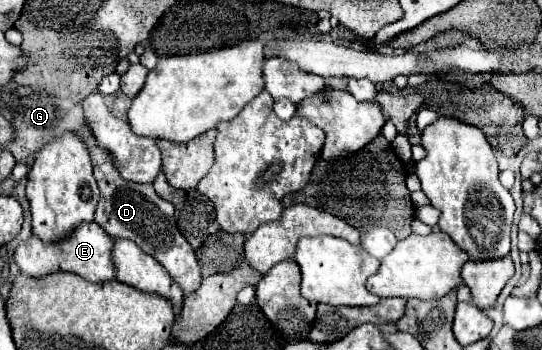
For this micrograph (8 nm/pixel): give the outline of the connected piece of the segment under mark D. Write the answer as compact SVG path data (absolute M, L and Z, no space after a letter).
M87 139L87 149L91 153L91 161L95 167L95 177L97 185L101 191L97 209L95 209L95 223L99 223L111 237L127 237L135 241L145 253L155 257L165 271L171 275L171 279L183 289L185 295L193 293L199 289L201 283L201 271L199 263L195 259L195 251L187 243L187 239L179 233L175 219L173 219L173 205L153 191L153 185L141 185L141 183L131 183L125 181L115 165L111 163L111 157L95 143L95 139Z

